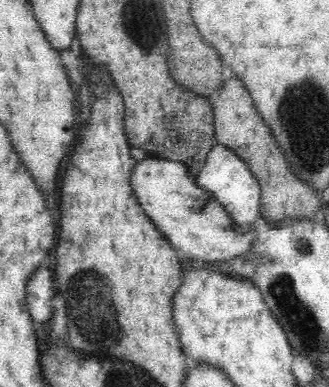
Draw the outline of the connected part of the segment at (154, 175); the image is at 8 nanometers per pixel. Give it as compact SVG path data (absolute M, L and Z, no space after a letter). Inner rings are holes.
M152 157L137 161L132 187L138 202L158 230L172 242L174 249L188 253L192 260L200 260L204 264L228 263L254 249L254 241L258 239L256 224L252 222L249 228L240 232L232 214L214 198L213 193L200 188L196 180L190 179L184 164Z

